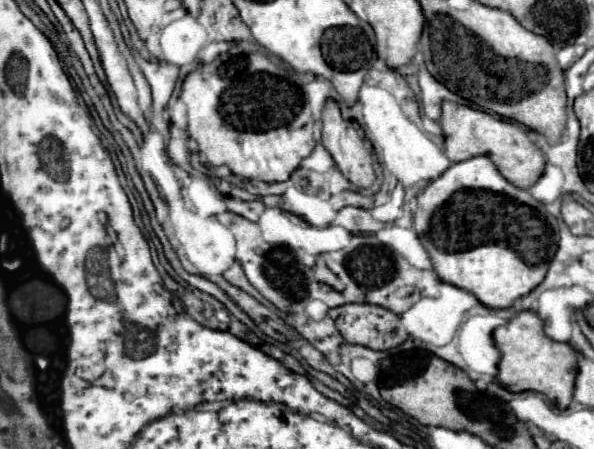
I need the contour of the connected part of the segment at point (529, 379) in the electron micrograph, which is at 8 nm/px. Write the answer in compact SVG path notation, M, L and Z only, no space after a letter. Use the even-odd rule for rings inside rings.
M520 312L508 324L494 330L494 344L500 350L496 380L510 392L534 390L546 394L556 408L566 410L572 402L578 354L564 342L550 340L542 330L542 320L534 312Z

